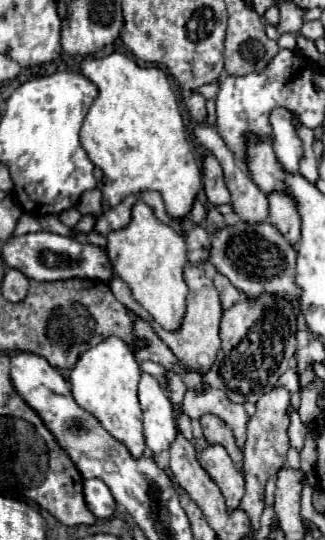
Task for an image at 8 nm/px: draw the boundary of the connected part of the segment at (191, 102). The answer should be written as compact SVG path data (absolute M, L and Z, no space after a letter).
M191 92L185 100L185 106L187 106L187 112L191 114L191 118L195 120L195 122L199 122L199 124L203 124L205 122L205 118L207 118L207 110L205 110L205 98L201 96L201 94L197 94L197 92Z

